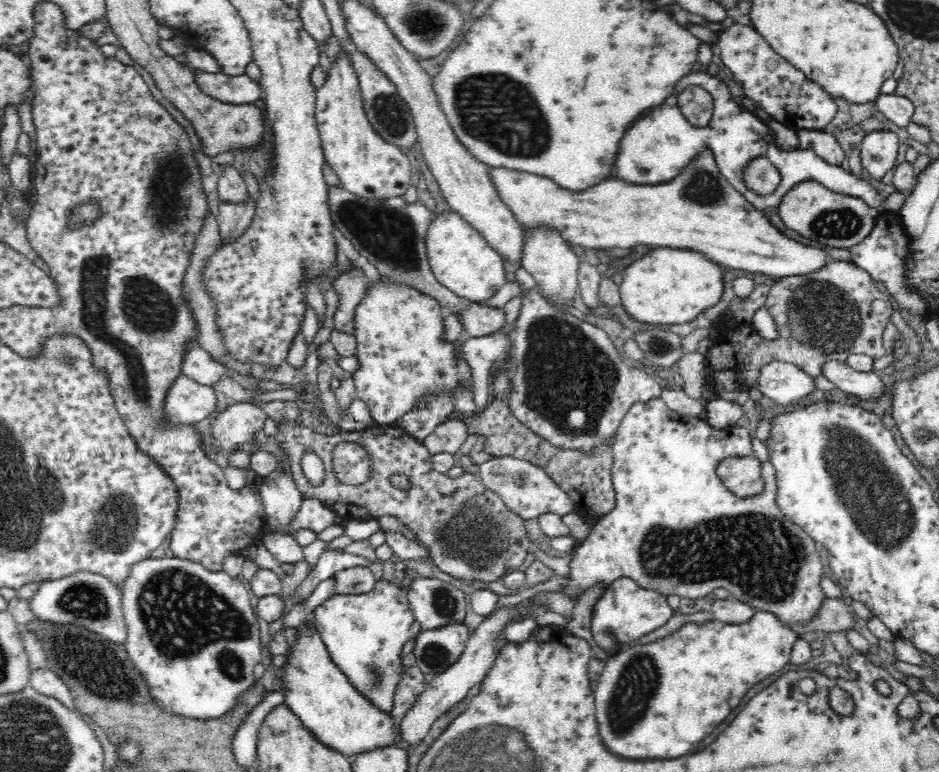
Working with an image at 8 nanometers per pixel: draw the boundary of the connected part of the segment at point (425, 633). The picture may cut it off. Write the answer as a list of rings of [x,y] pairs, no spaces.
[[[462,621],[441,625],[438,628],[421,629],[416,636],[414,654],[420,671],[424,675],[438,675],[458,661],[464,653],[470,636]]]

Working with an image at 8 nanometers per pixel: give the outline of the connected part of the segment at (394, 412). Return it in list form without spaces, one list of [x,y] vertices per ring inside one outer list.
[[[382,277],[380,283],[375,283],[375,282],[370,283],[370,291],[367,292],[367,299],[364,300],[364,302],[362,304],[360,304],[358,311],[356,312],[356,317],[355,317],[355,331],[353,332],[353,335],[356,337],[356,340],[357,340],[357,349],[356,349],[355,355],[359,358],[361,369],[358,369],[355,373],[352,374],[352,379],[355,382],[355,387],[356,387],[357,393],[358,393],[358,399],[363,400],[368,405],[368,408],[369,408],[369,411],[371,414],[371,418],[373,418],[373,420],[377,420],[377,422],[379,422],[380,425],[390,424],[394,420],[401,419],[402,415],[405,412],[408,412],[408,410],[410,410],[410,408],[412,408],[412,406],[414,406],[414,402],[418,402],[418,398],[422,398],[422,396],[424,396],[424,394],[426,394],[426,392],[442,392],[442,390],[452,390],[452,395],[453,395],[453,389],[460,382],[462,384],[464,384],[470,390],[470,369],[468,369],[468,364],[466,364],[464,362],[464,357],[462,356],[462,352],[460,352],[459,354],[455,353],[456,347],[459,347],[459,350],[460,350],[460,346],[458,346],[457,340],[448,342],[448,341],[444,341],[444,339],[442,339],[442,330],[444,330],[444,323],[442,323],[443,316],[444,316],[444,312],[441,309],[440,304],[438,304],[438,302],[436,300],[429,298],[429,296],[422,295],[422,293],[412,289],[412,287],[410,287],[408,285],[400,285],[398,283],[394,283],[388,277]]]

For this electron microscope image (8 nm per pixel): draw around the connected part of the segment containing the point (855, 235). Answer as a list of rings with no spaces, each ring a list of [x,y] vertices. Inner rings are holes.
[[[816,180],[801,181],[782,198],[779,205],[779,215],[786,228],[795,231],[800,236],[816,241],[820,245],[834,247],[836,249],[850,249],[852,246],[864,241],[872,231],[875,218],[880,214],[876,209],[864,203],[859,197],[844,195],[825,188]]]

